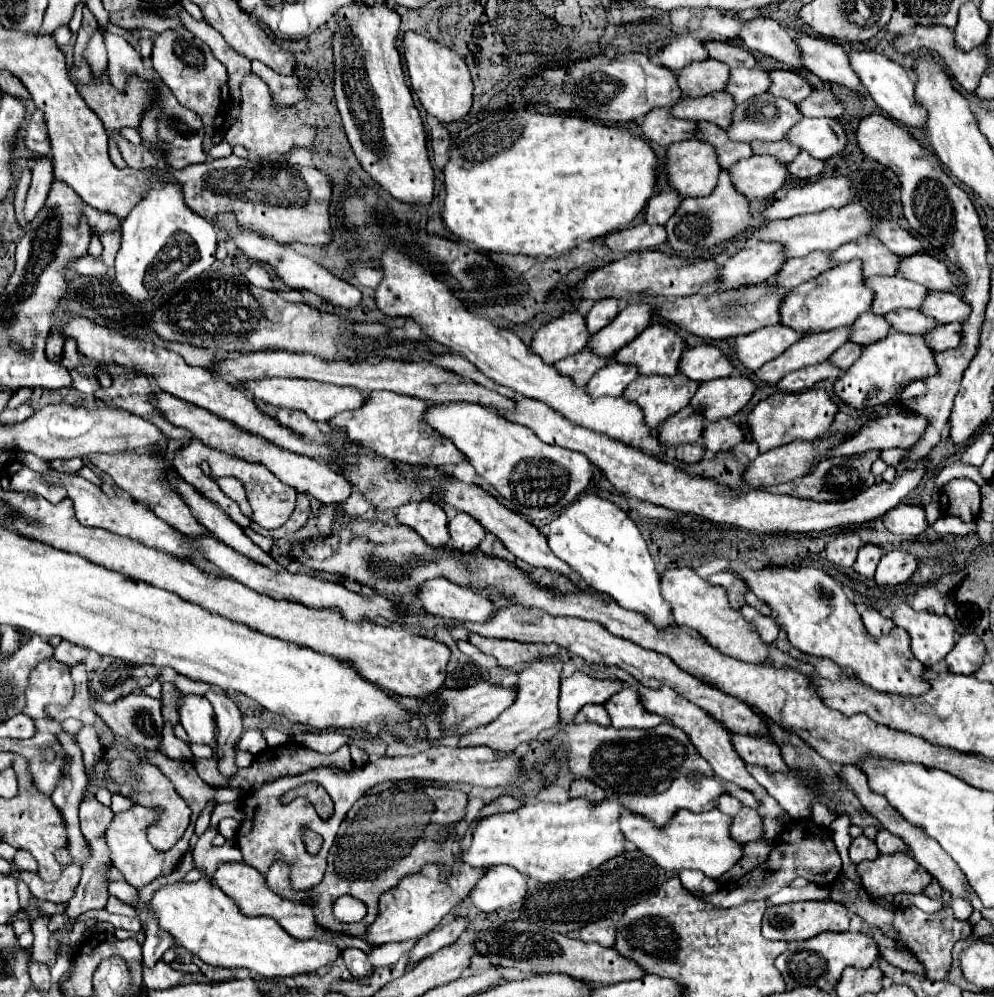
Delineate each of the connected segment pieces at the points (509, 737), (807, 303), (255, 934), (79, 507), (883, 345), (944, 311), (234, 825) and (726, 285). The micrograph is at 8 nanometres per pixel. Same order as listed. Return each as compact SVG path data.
M535 661L527 669L519 673L517 681L517 699L515 703L505 709L495 721L491 721L487 727L481 727L473 733L465 733L459 739L459 747L473 747L473 745L487 745L497 751L511 753L519 743L533 741L543 729L559 727L559 685L561 685L561 661Z
M861 261L841 263L787 293L781 305L781 325L805 333L817 333L841 325L851 325L861 313L871 309L871 301L873 301L873 293L871 287L867 287L865 283Z
M201 877L195 883L179 881L157 889L151 899L151 911L159 927L167 931L179 947L215 967L249 969L261 977L285 979L327 969L341 953L341 949L329 941L295 941L275 919L241 915L237 905L223 895L209 877Z
M49 467L47 473L41 475L43 481L47 485L53 485L53 487L63 487L67 491L67 497L73 501L75 505L75 517L81 525L87 525L87 527L101 527L101 529L109 529L113 533L119 533L119 535L125 535L125 537L133 537L149 547L157 547L157 549L163 549L167 553L173 553L177 557L183 557L183 559L191 559L191 545L189 545L189 539L183 537L177 529L173 529L171 525L167 525L165 521L161 521L151 509L147 509L143 503L135 501L135 499L129 499L129 497L113 497L109 499L101 487L89 483L87 479L83 479L81 475L77 473L59 473L55 469Z
M891 333L885 339L865 345L863 355L853 363L853 367L835 381L835 393L849 405L857 409L883 405L897 397L899 389L903 389L907 383L917 381L919 377L933 377L939 373L939 365L935 365L937 353L931 351L925 337L921 335L903 335L903 333Z
M943 291L929 293L921 311L929 317L935 317L939 323L953 323L953 321L963 323L971 315L971 307L963 301L961 295Z
M223 819L219 823L219 833L227 839L234 839L238 833L239 823L235 819Z
M751 241L745 249L737 251L731 259L723 261L721 289L735 289L767 281L785 265L779 245L775 241Z

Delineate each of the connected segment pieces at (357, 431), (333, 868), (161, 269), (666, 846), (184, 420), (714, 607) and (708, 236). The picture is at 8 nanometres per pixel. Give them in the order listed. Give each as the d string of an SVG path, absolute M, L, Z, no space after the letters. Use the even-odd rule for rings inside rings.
M373 391L361 409L339 413L329 423L335 427L345 427L351 441L359 441L365 449L375 451L377 455L391 461L423 467L463 463L463 453L459 453L455 445L447 441L447 437L439 437L435 429L427 429L427 425L423 425L423 409L427 409L427 401L419 397L397 395L391 391Z
M399 781L395 787L381 793L367 793L349 809L347 815L351 817L343 819L331 847L327 873L313 891L291 891L289 869L281 863L273 863L265 881L283 899L311 901L317 925L365 941L369 925L373 925L379 915L379 897L387 889L393 889L403 877L421 871L425 865L441 865L441 881L449 877L451 867L455 865L455 841L449 837L449 843L437 845L435 835L439 827L453 827L455 833L455 823L465 817L465 805L467 795L463 791L449 787L425 787L409 781ZM339 895L353 895L355 899L361 899L367 905L365 919L347 925L339 923L331 913L331 905Z
M167 165L153 167L149 179L149 191L141 197L139 205L131 209L121 225L121 249L115 259L115 279L121 289L137 299L147 301L151 297L169 293L185 281L201 275L215 263L217 231L193 209L187 207L183 187L177 181L167 181L157 171L169 169Z
M621 809L619 817L619 827L625 839L635 843L635 847L651 857L659 867L667 871L697 869L711 879L719 879L743 855L741 845L729 835L729 823L731 817L721 813L719 809L711 809L705 813L691 813L679 809L679 813L675 813L675 817L667 825L663 825L663 829L657 829L655 825L651 825L651 821L647 821L647 817L635 815L629 809Z
M157 393L155 397L151 397L151 403L175 427L189 429L197 439L201 439L209 447L215 447L215 449L225 451L225 453L239 455L239 457L243 457L247 461L253 461L253 463L267 465L269 471L273 471L283 483L295 487L299 493L307 493L309 491L309 495L313 495L321 503L333 503L333 505L347 501L347 497L351 495L353 485L349 485L347 477L343 477L343 473L331 469L323 461L317 461L317 459L311 459L311 457L305 457L305 455L297 455L297 453L279 449L273 443L269 443L269 441L265 441L265 439L261 439L257 435L243 433L237 425L233 425L233 423L229 423L229 421L225 421L225 419L221 419L221 417L201 409L201 407L195 407L195 405L183 401L183 399L175 399L175 397L171 397L171 393Z
M677 567L677 569L667 569L661 575L661 593L663 599L671 605L671 615L673 621L681 627L689 627L697 631L701 637L705 637L713 647L719 651L741 659L741 661L753 661L753 663L767 663L767 645L755 635L751 625L743 621L739 611L733 611L727 601L727 593L719 585L709 585L701 577L695 575L693 569L689 567Z
M727 169L721 171L719 183L709 197L685 197L677 213L665 223L671 247L687 255L707 251L735 237L743 237L751 227L753 227L751 203L735 189L735 185L731 185L731 173L727 173Z

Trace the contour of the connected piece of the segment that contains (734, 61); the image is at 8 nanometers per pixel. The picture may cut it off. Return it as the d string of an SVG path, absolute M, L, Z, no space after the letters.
M705 41L705 47L709 51L709 57L717 59L717 61L723 61L727 63L729 67L755 67L757 61L755 57L743 49L743 47L737 47L733 43L725 43L725 41Z

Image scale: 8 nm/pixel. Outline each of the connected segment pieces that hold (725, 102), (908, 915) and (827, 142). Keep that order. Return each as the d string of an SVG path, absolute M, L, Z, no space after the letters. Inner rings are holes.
M723 91L697 99L687 97L671 109L671 115L689 121L711 121L719 127L727 127L731 125L731 113L735 111L735 105L737 103L733 101L733 97Z
M897 907L895 909L895 919L893 919L893 929L897 931L897 939L905 943L909 951L919 959L919 963L925 969L925 977L931 981L943 981L947 977L947 971L951 967L951 949L955 941L965 939L973 933L973 923L969 919L961 921L953 915L949 907L943 907L935 913L923 913L917 907Z
M801 119L787 137L793 145L823 161L847 147L847 133L837 119Z

